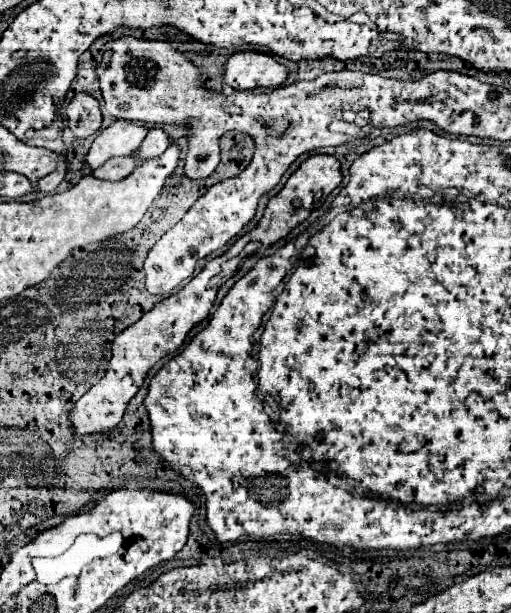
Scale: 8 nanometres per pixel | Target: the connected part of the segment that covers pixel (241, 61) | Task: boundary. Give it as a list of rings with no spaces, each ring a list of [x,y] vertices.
[[[236,51],[224,73],[224,85],[232,89],[274,89],[286,83],[288,69],[278,63],[270,53],[260,51]]]

